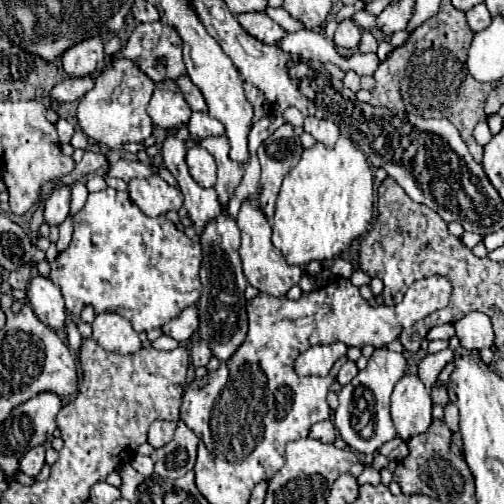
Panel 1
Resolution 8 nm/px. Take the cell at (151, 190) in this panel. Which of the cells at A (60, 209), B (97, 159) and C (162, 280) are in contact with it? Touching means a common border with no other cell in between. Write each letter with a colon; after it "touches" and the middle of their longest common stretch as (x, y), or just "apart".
A: apart
B: apart
C: touches (140, 208)

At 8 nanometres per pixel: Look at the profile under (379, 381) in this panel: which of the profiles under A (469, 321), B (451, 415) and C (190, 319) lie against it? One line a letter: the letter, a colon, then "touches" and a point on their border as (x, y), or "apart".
A: apart
B: apart
C: apart

